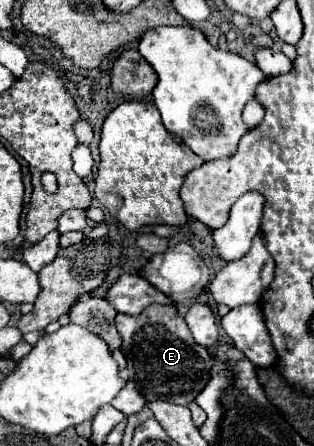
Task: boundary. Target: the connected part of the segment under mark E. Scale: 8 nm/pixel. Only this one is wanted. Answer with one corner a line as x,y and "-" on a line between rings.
154,304
142,316
116,314
116,330
122,336
122,352
126,356
126,374
136,390
148,400
164,398
180,406
188,406
202,392
210,378
212,358
208,350
194,342
186,320
172,304

